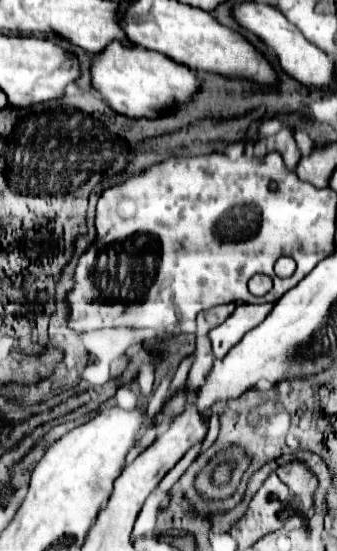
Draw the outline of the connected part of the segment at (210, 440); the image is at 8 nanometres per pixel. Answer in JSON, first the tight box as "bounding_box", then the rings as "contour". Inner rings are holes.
{"bounding_box":[199,403,220,455],"contour":[[[215,403],[211,408],[212,414],[209,419],[209,429],[208,429],[209,431],[208,431],[205,441],[203,442],[203,447],[199,455],[205,452],[214,443],[214,441],[216,440],[218,436],[220,423],[219,423],[219,415],[217,413],[217,405],[218,403]]]}

